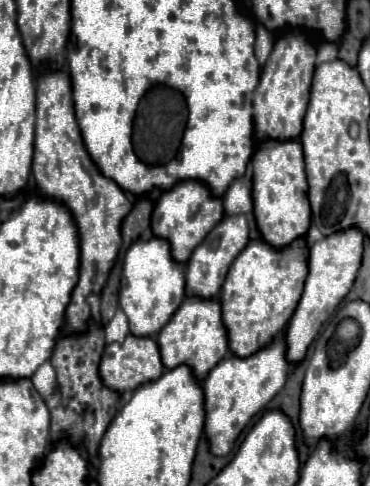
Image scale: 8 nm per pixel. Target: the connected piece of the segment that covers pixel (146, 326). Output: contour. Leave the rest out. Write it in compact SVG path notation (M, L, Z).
M163 237L137 239L125 253L119 303L129 319L133 335L157 335L161 327L171 319L173 311L185 299L185 265L177 263L171 255L169 241Z

